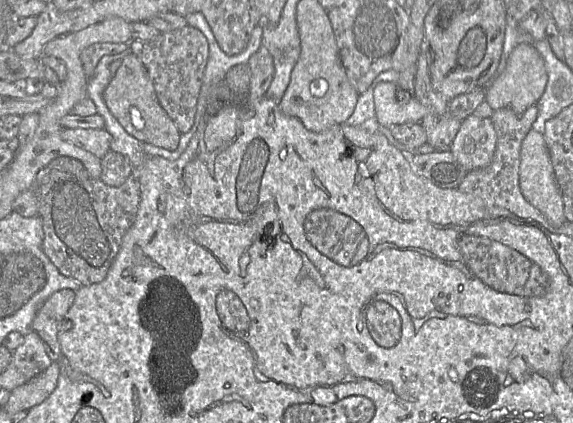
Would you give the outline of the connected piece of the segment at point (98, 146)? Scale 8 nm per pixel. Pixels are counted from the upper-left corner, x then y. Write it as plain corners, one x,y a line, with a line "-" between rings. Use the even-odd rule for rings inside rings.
69,129
61,132
64,141
95,155
100,160
110,150
111,136
105,129

